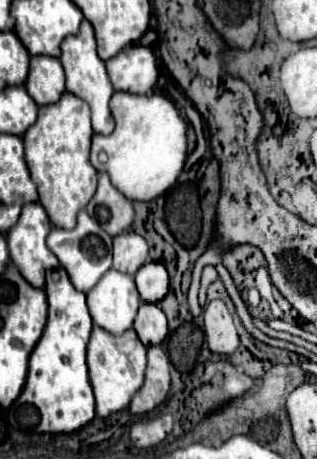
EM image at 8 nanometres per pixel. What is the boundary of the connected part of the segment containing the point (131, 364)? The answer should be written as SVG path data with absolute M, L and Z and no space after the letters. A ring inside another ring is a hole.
M93 326L91 340L87 344L87 368L89 368L89 382L95 394L95 414L99 418L107 418L113 412L119 412L129 406L133 394L141 388L145 376L145 358L147 350L131 330L125 330L121 336L113 336L99 326Z

